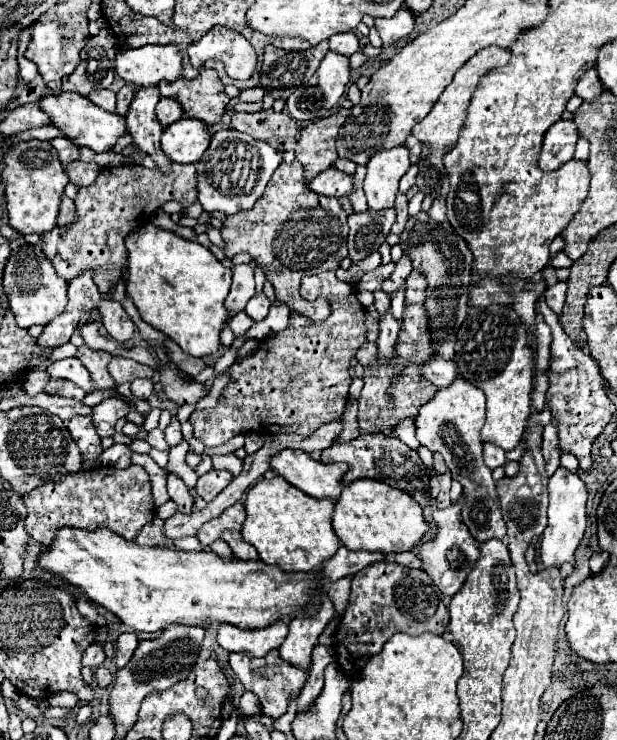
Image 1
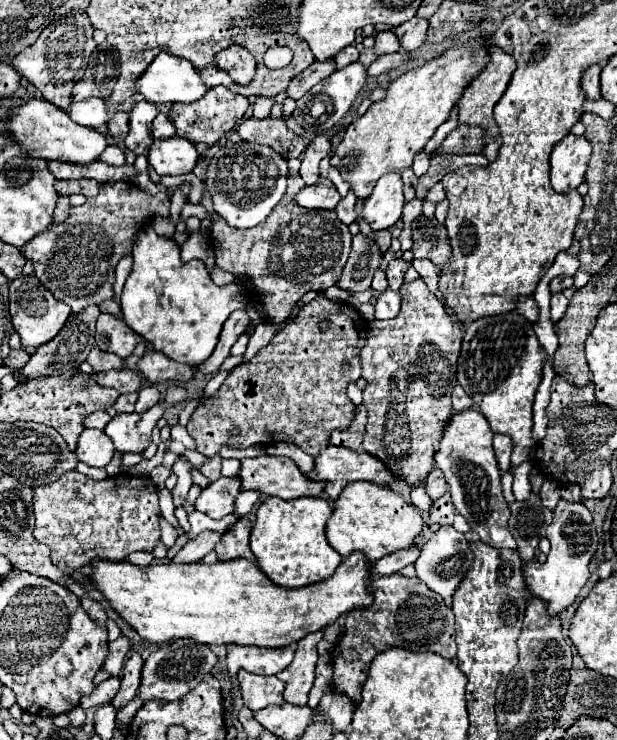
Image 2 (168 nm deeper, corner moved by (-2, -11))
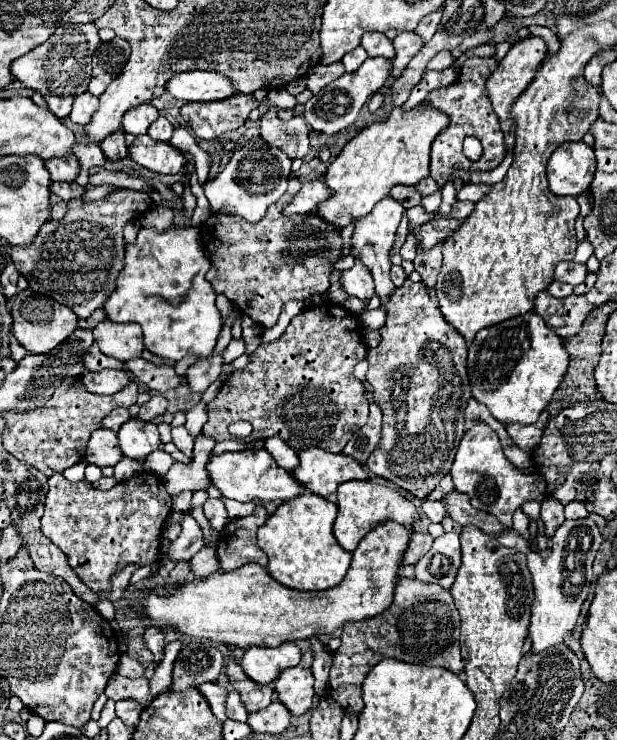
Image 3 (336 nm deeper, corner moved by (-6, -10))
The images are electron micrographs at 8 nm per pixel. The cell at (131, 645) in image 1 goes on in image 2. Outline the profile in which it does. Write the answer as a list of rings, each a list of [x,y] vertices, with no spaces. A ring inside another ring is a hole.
[[[132,653],[132,657],[126,661],[126,667],[122,671],[122,687],[118,691],[118,695],[110,701],[110,705],[120,711],[128,701],[132,701],[138,693],[140,687],[140,675],[142,675],[142,657],[138,653]]]

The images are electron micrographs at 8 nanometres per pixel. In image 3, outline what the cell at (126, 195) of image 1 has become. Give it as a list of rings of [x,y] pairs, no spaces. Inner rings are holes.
[[[126,188],[114,190],[90,204],[70,200],[62,220],[48,220],[30,246],[12,248],[12,262],[18,272],[28,278],[34,292],[46,294],[68,306],[78,318],[90,318],[96,308],[104,306],[108,294],[112,294],[112,288],[116,286],[114,282],[124,266],[124,224],[140,218],[150,206],[152,200],[148,194]]]

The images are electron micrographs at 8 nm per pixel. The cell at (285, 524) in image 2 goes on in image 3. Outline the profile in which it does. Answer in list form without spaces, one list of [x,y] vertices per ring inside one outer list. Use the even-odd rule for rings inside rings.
[[[302,494],[284,502],[258,528],[258,546],[268,556],[268,572],[282,586],[294,590],[326,590],[336,586],[350,568],[352,554],[338,546],[332,524],[336,518],[336,504],[316,494]]]

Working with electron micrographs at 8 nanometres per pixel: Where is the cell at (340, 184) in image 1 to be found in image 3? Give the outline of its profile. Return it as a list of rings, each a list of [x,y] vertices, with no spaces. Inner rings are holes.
[[[306,180],[302,184],[300,192],[284,208],[284,214],[308,214],[308,212],[314,212],[318,202],[324,202],[330,196],[332,196],[332,192],[324,186],[322,180]]]

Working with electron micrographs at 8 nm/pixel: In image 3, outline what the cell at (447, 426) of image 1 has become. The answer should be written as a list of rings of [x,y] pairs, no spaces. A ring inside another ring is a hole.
[[[478,422],[460,440],[450,476],[454,480],[454,486],[458,492],[468,494],[472,506],[476,510],[484,510],[496,518],[500,518],[502,526],[512,528],[512,514],[516,508],[522,506],[526,500],[538,500],[546,496],[546,486],[540,474],[522,474],[514,464],[510,464],[502,452],[498,434],[486,424]]]

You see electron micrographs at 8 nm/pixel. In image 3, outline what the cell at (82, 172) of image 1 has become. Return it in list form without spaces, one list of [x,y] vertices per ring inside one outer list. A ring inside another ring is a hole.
[[[52,182],[50,190],[60,196],[62,200],[72,200],[72,198],[80,198],[86,190],[82,186],[78,186],[76,182]]]

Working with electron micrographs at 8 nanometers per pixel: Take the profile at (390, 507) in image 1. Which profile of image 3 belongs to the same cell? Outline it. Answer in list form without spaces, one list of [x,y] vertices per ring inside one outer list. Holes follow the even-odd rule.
[[[348,480],[338,486],[338,516],[334,522],[334,536],[346,552],[354,552],[358,542],[370,530],[374,530],[376,526],[388,520],[412,528],[420,520],[420,516],[416,506],[406,496],[402,496],[398,490],[388,488],[384,484],[374,484],[370,480]]]

